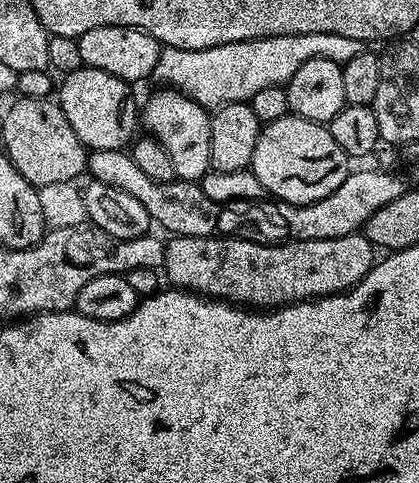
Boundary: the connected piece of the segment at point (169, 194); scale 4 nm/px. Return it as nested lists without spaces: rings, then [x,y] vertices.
[[[126,150],[91,151],[87,157],[87,171],[94,182],[113,185],[113,189],[129,193],[129,197],[135,198],[145,208],[145,213],[149,213],[152,224],[159,226],[160,223],[168,231],[168,236],[210,238],[216,232],[220,204],[210,201],[198,182],[186,183],[178,177],[172,183],[153,181],[153,177],[148,177]]]

